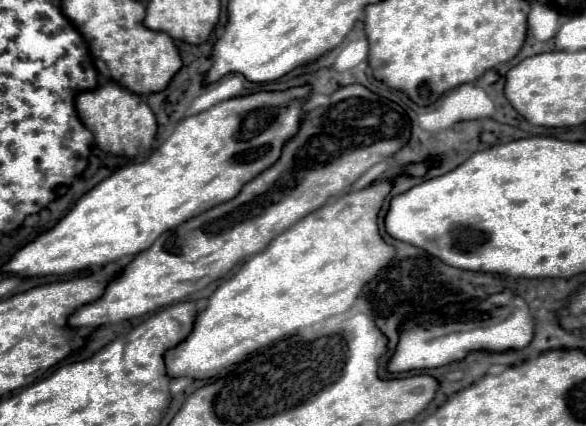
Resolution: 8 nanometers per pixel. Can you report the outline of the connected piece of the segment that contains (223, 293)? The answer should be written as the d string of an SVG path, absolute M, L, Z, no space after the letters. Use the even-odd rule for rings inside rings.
M381 181L331 199L275 237L267 249L247 259L233 277L213 291L205 311L197 313L189 337L165 353L167 375L215 377L261 347L345 313L359 297L363 285L395 255L395 249L377 233L377 213L389 189L391 183Z

